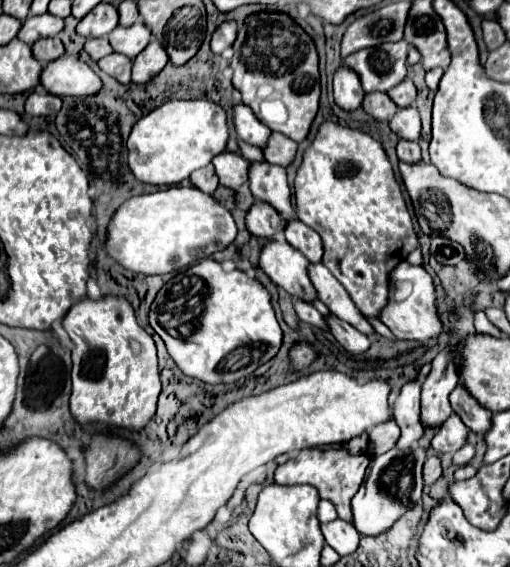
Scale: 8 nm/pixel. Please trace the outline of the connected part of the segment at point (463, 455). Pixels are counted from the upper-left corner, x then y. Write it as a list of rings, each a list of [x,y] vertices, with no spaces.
[[[465,444],[463,448],[459,448],[459,450],[453,454],[453,464],[455,464],[455,466],[463,466],[463,464],[467,464],[467,462],[473,458],[473,454],[475,454],[473,446],[471,446],[471,444]]]

